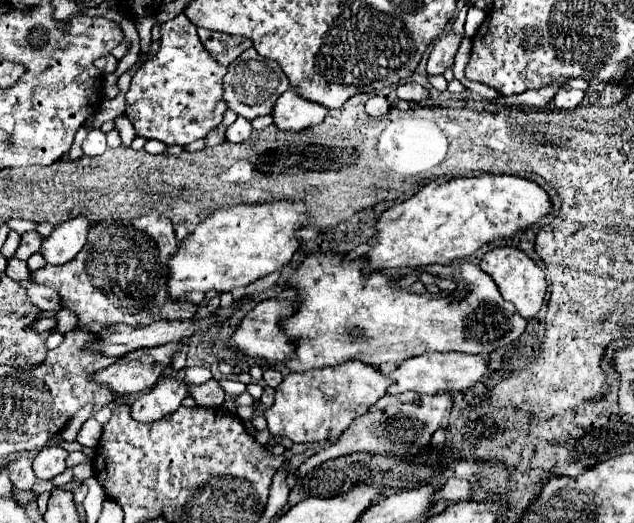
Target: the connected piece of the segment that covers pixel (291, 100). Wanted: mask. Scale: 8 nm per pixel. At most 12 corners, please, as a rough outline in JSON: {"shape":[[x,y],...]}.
{"shape":[[290,87],[274,105],[284,131],[318,125],[328,109]]}

